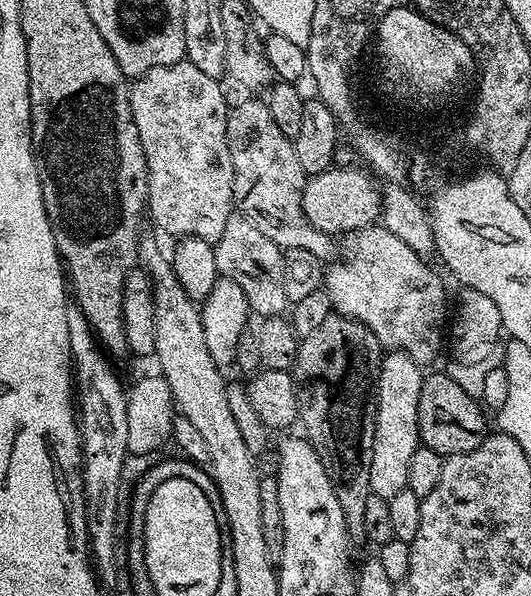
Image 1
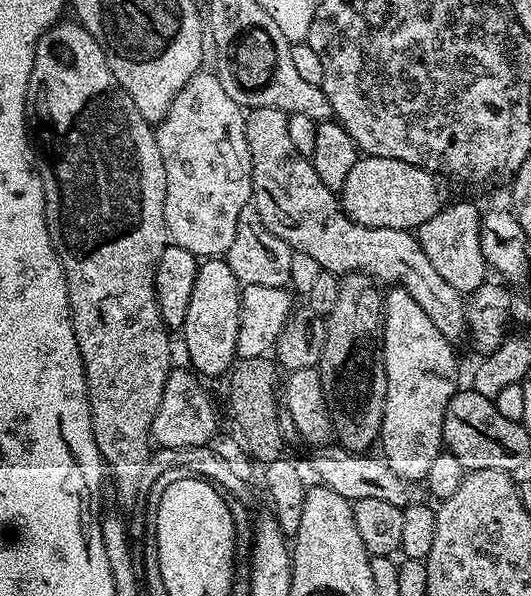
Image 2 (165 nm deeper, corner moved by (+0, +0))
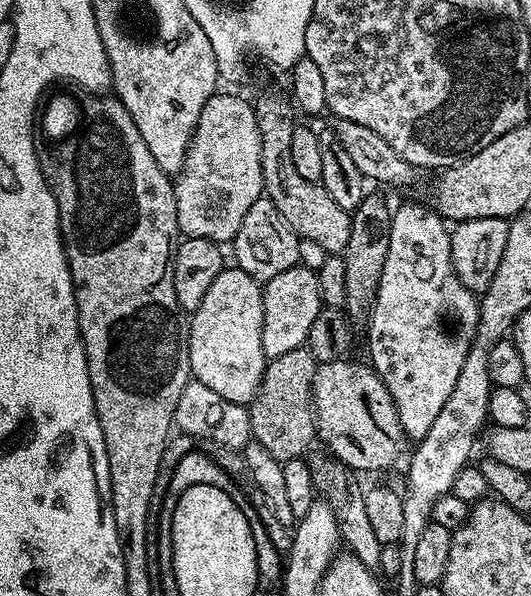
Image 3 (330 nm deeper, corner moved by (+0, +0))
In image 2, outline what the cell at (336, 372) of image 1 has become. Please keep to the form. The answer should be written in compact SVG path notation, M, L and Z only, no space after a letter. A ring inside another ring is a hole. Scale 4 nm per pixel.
M350 272L339 277L338 296L334 308L326 315L325 344L318 363L322 394L332 419L335 443L350 452L367 453L380 438L382 414L386 402L386 370L384 369L384 296L377 281L364 272Z

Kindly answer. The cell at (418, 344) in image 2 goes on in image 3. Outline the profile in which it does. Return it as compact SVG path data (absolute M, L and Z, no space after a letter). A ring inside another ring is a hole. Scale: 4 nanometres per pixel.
M404 204L393 211L386 260L376 284L376 297L372 299L372 306L366 313L367 359L371 368L382 378L386 390L390 390L390 398L394 398L402 430L412 442L421 440L430 430L454 382L458 382L458 370L462 370L462 362L466 362L480 321L477 293L462 286L452 265L449 225L439 212L428 208L420 204Z

